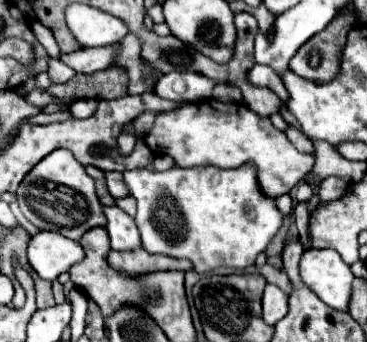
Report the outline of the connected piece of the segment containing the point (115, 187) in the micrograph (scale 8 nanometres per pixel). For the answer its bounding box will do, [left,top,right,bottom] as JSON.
[106,172,126,198]

